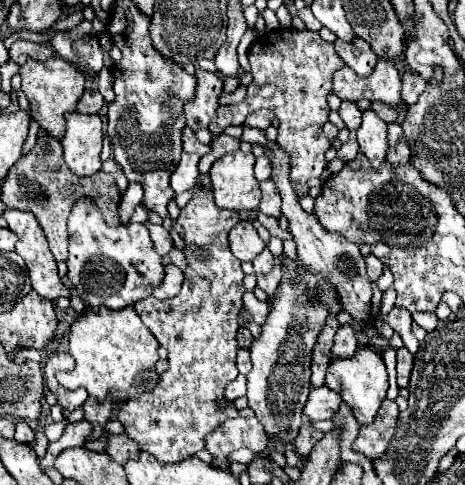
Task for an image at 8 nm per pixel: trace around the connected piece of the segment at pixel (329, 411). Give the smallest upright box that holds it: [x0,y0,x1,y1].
[304,386,342,422]

